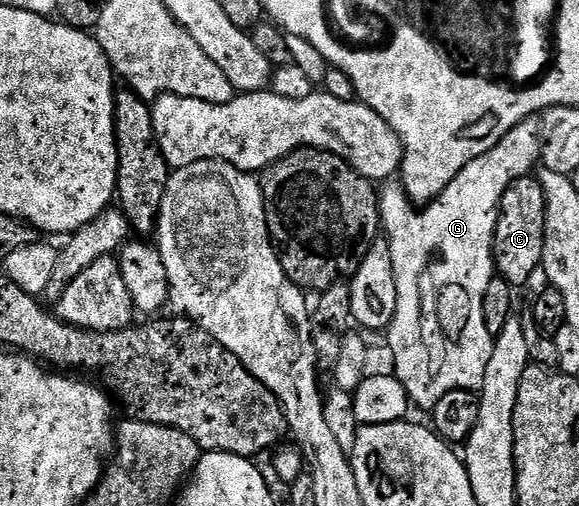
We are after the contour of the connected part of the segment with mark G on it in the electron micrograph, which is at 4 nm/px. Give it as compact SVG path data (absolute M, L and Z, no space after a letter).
M537 116L522 121L492 151L480 155L480 159L472 159L452 183L436 200L429 205L419 208L410 200L406 190L398 183L386 183L381 186L378 198L378 211L380 214L380 225L384 230L385 240L390 243L390 254L392 255L392 271L396 275L396 299L426 299L432 297L432 301L438 299L442 293L444 281L450 285L460 285L460 301L462 301L462 315L460 323L448 323L448 345L434 343L438 337L432 335L432 351L426 349L422 337L412 337L412 335L422 335L418 331L426 327L418 327L422 323L412 323L420 321L414 317L414 311L426 311L426 309L414 309L414 307L396 307L396 315L392 319L388 330L388 343L392 347L392 355L396 355L396 367L394 375L398 377L400 383L407 389L411 402L415 406L433 411L436 403L448 395L448 391L457 389L469 389L471 391L481 390L486 372L488 371L488 359L492 359L492 347L494 337L488 335L488 327L484 327L484 291L488 291L488 283L496 276L494 268L494 232L498 222L498 208L502 202L504 191L516 179L531 176L535 172L534 164L537 166L542 159L542 141L538 137L542 130L541 120Z

